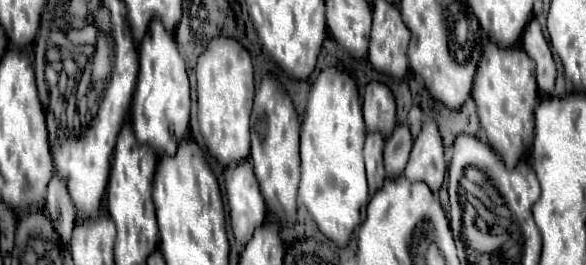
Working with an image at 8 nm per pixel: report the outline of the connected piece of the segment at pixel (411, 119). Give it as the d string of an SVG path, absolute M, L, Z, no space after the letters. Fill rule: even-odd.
M412 105L410 113L408 113L408 127L414 137L420 133L420 125L422 125L422 109L420 109L420 105Z

